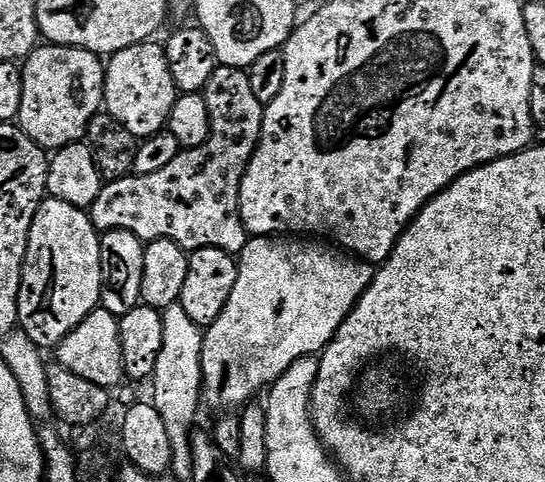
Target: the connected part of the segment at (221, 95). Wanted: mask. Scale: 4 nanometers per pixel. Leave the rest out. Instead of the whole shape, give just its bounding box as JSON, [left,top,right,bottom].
[88,65,264,253]

